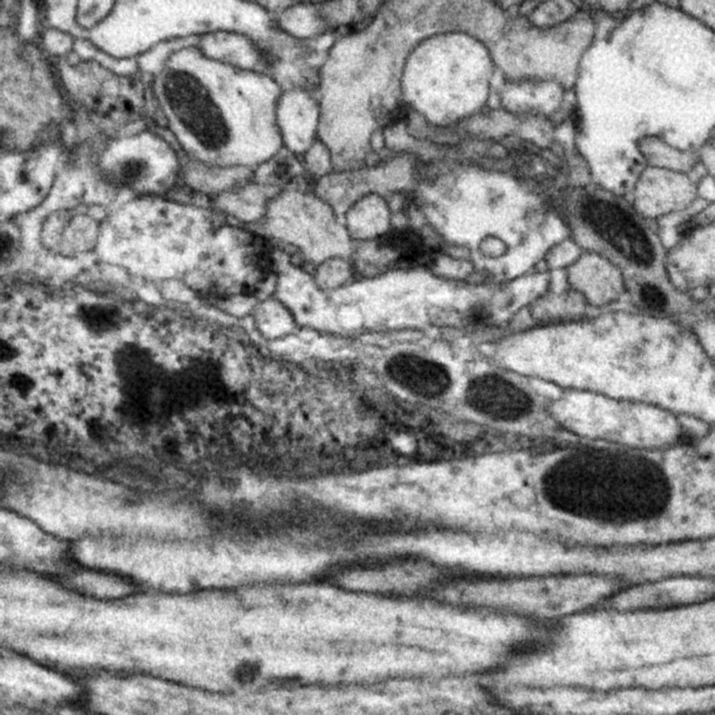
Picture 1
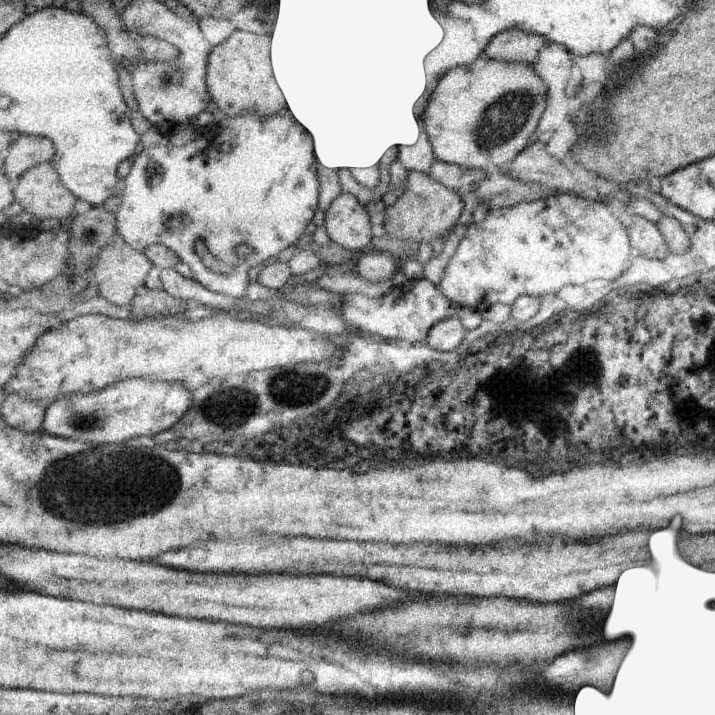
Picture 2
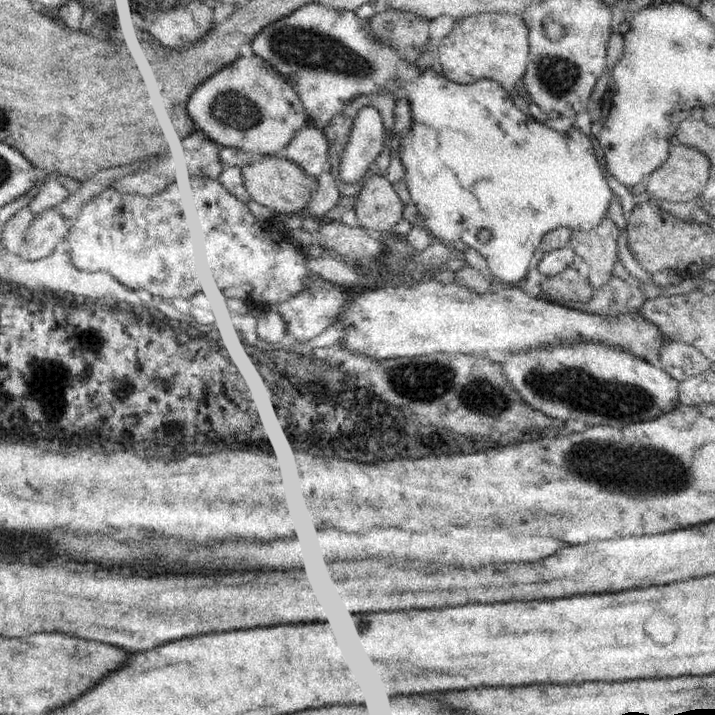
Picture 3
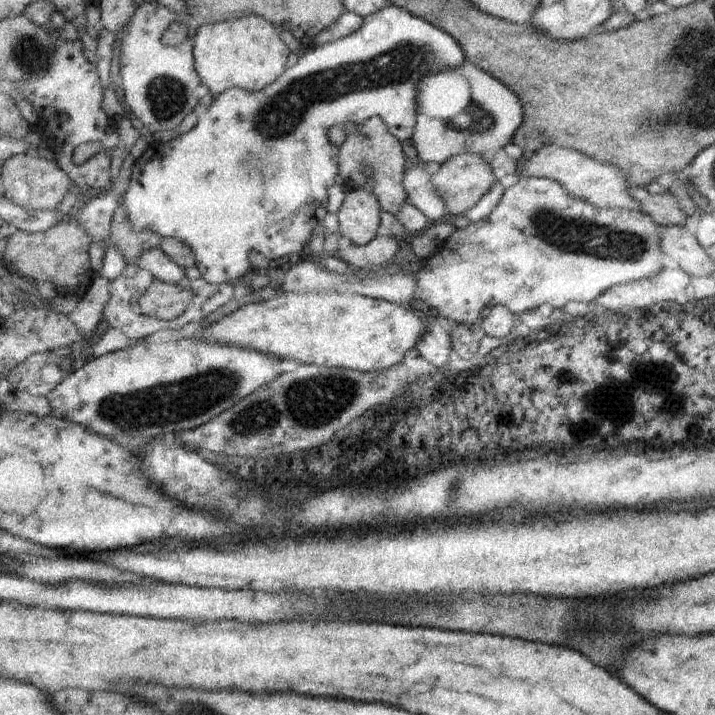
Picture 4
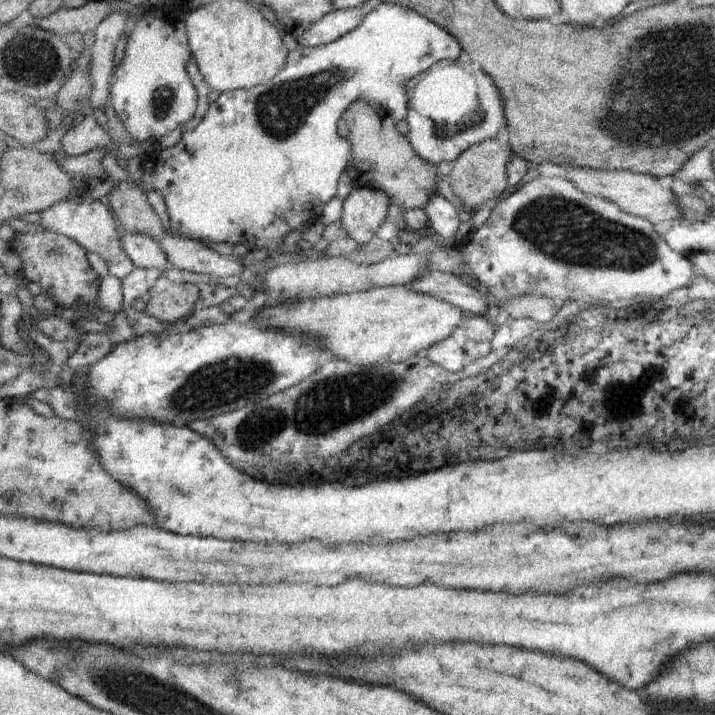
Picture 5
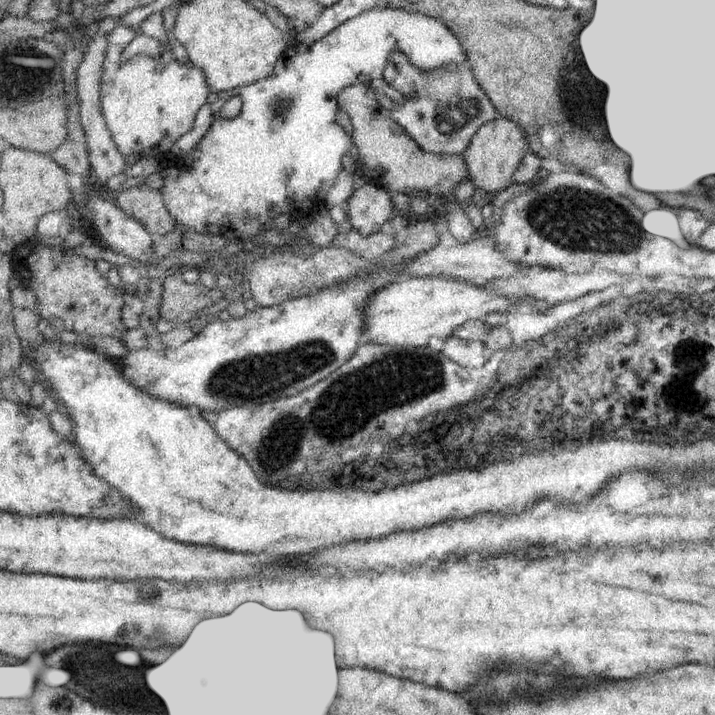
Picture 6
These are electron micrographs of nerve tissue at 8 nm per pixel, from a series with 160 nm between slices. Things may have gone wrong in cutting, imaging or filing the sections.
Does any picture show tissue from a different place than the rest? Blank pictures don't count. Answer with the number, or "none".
none

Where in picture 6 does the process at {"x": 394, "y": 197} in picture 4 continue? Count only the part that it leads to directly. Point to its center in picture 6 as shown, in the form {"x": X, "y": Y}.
{"x": 394, "y": 159}

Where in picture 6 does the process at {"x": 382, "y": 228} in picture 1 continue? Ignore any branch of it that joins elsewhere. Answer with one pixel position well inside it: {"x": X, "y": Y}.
{"x": 371, "y": 209}

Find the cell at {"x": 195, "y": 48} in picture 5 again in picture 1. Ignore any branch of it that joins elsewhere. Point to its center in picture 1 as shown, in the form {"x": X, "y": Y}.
{"x": 444, "y": 78}

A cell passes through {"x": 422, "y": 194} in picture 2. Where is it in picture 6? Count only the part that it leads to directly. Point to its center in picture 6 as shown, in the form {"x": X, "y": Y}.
{"x": 498, "y": 148}

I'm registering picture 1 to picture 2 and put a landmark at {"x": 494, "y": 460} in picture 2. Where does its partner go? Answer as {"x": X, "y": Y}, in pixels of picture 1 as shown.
{"x": 220, "y": 454}

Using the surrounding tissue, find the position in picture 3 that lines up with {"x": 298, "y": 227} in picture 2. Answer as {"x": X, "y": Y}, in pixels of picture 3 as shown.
{"x": 436, "y": 211}

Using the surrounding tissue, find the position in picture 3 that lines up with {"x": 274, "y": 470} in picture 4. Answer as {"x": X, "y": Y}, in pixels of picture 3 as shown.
{"x": 453, "y": 456}

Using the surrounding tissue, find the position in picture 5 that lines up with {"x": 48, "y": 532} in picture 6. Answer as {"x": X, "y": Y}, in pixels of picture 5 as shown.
{"x": 33, "y": 524}

